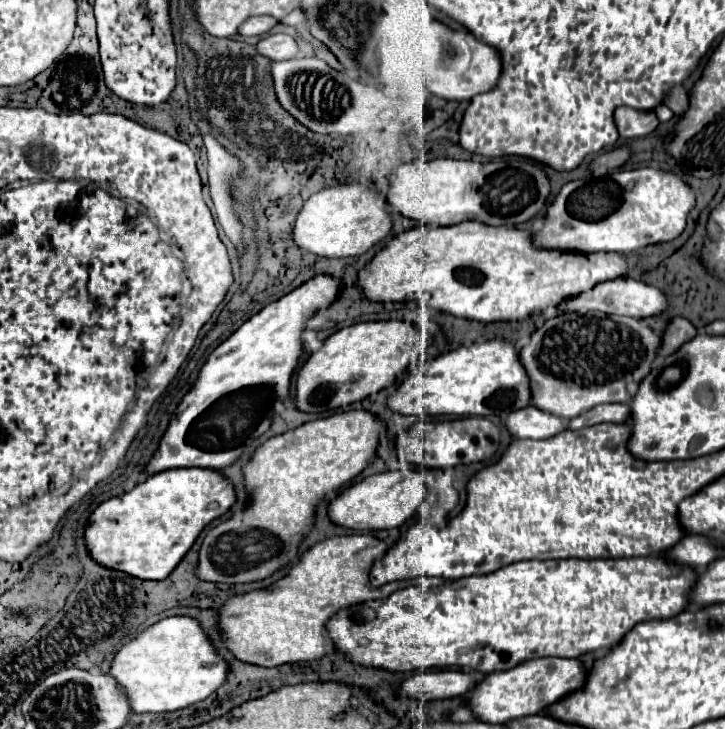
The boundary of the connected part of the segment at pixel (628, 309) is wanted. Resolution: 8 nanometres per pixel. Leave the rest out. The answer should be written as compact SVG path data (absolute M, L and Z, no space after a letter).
M610 279L606 283L598 283L598 287L592 287L590 291L584 291L582 295L578 295L574 299L566 299L566 303L562 303L562 307L552 307L552 309L542 311L542 315L544 315L544 319L550 319L564 311L588 309L588 311L602 311L608 315L626 315L626 317L646 319L646 317L662 313L666 307L668 307L668 301L656 287L646 285L644 281L638 281L638 279Z

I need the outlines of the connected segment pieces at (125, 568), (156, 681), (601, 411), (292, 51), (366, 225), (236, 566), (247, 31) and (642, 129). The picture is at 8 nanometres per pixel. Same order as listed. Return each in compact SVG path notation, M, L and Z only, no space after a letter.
M168 469L148 477L144 483L138 483L132 491L124 493L122 497L102 501L88 519L84 543L90 557L102 567L112 567L138 579L162 581L182 561L182 557L192 547L200 531L212 519L224 515L234 505L234 499L236 497L232 485L214 469Z
M166 617L166 619L146 627L130 643L120 647L112 659L108 673L122 687L122 693L126 695L132 713L168 713L168 711L178 711L192 703L198 703L198 701L206 699L210 693L214 693L226 681L228 665L214 651L212 643L198 627L198 621L194 621L190 617Z
M614 403L614 405L598 405L590 411L586 411L586 415L578 415L574 419L568 421L568 429L578 431L584 427L592 427L598 423L626 423L626 419L630 419L630 409L626 405Z
M286 33L266 35L264 39L256 43L256 51L260 55L266 55L266 59L270 61L284 61L284 59L292 59L300 55L296 41Z
M358 183L336 185L318 191L312 195L306 205L300 209L292 239L294 243L318 257L338 259L338 257L352 257L366 253L372 245L384 239L392 229L392 219L386 213L386 201L380 193L366 189Z
M344 411L304 423L294 431L286 431L264 441L254 451L254 455L242 463L242 483L250 493L250 503L208 531L200 547L196 571L198 579L214 583L250 583L266 579L270 573L286 565L296 555L302 537L312 529L314 509L324 499L324 495L328 491L340 489L370 465L382 429L384 423L366 411Z
M252 17L252 19L246 19L246 23L240 27L240 31L236 33L238 37L258 37L258 35L264 35L268 33L278 21L270 19L270 17Z
M618 107L614 111L614 123L622 139L636 139L652 133L658 127L658 117L654 111L638 111L632 107Z

